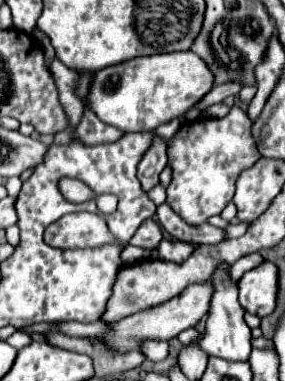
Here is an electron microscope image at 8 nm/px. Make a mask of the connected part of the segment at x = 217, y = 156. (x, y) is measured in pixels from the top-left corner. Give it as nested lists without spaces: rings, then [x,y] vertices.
[[[232,107],[220,119],[198,119],[184,123],[168,143],[168,163],[172,165],[172,181],[168,185],[166,203],[188,223],[200,225],[208,217],[220,215],[230,203],[236,189],[236,175],[252,167],[260,153],[250,133],[252,121],[240,107]]]

